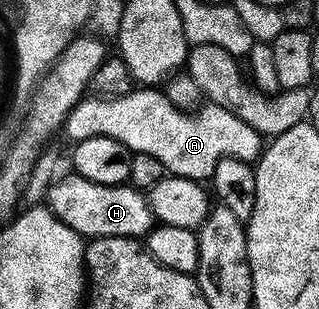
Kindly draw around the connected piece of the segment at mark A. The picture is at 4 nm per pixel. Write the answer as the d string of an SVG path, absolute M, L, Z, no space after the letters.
M135 88L125 96L115 98L85 96L72 108L63 132L73 142L92 136L109 136L125 144L132 153L156 157L172 177L198 182L210 181L220 158L235 158L253 164L265 148L261 134L221 105L206 101L190 116L177 109L166 93L157 88Z

